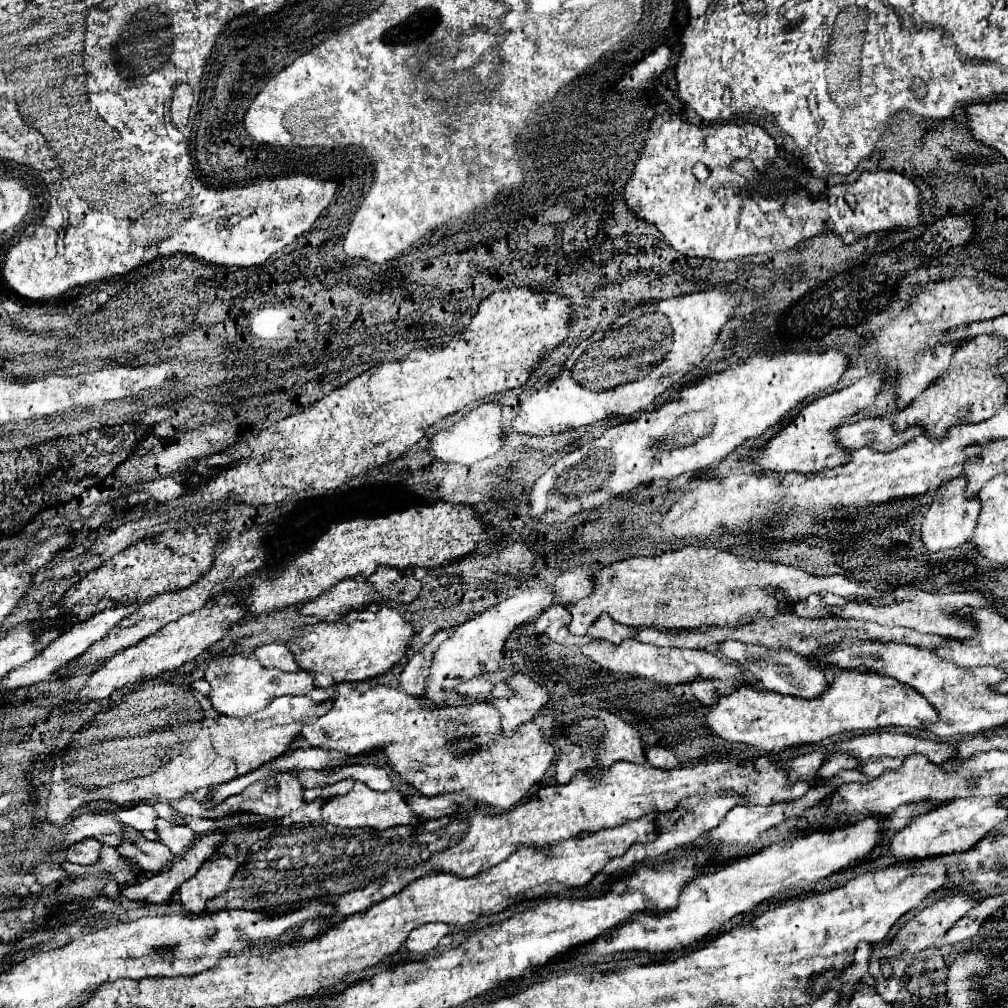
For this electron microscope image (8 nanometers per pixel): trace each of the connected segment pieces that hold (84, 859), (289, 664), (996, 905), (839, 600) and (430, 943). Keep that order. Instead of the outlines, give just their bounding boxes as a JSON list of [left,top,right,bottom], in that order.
[[66,839,100,865],[254,643,300,671],[972,895,1004,923],[766,587,848,619],[406,923,452,953]]

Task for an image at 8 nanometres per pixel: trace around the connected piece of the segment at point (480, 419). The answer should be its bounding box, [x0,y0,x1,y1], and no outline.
[430,401,506,467]

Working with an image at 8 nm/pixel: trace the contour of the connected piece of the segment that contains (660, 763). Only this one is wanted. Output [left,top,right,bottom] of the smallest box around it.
[644,745,680,769]

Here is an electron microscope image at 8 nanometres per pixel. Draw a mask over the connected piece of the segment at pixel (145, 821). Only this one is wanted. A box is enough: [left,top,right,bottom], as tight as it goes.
[114,805,156,831]

